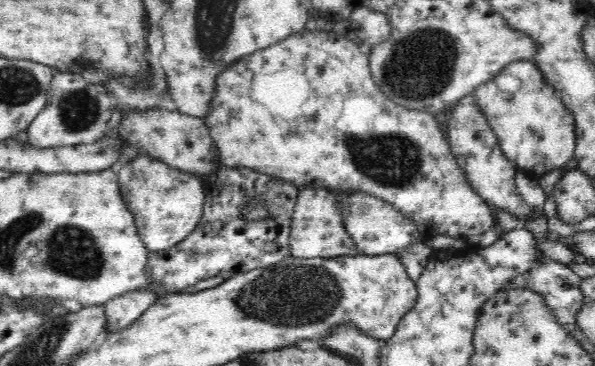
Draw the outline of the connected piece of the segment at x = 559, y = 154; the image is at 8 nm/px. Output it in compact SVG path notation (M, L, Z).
M532 60L514 61L508 63L501 71L501 75L513 75L521 80L520 88L516 91L502 91L497 83L490 79L477 87L472 93L476 104L487 118L491 129L497 136L504 156L516 166L517 170L524 171L531 178L540 179L547 172L560 169L574 158L576 148L576 123L573 114L567 111L564 103L556 94L554 87L546 82L539 67Z

